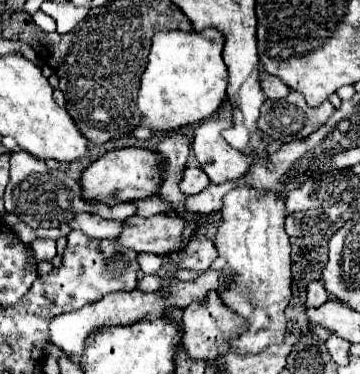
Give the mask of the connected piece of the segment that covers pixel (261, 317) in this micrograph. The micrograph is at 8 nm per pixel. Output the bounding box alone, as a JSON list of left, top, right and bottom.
[216,187,292,355]

